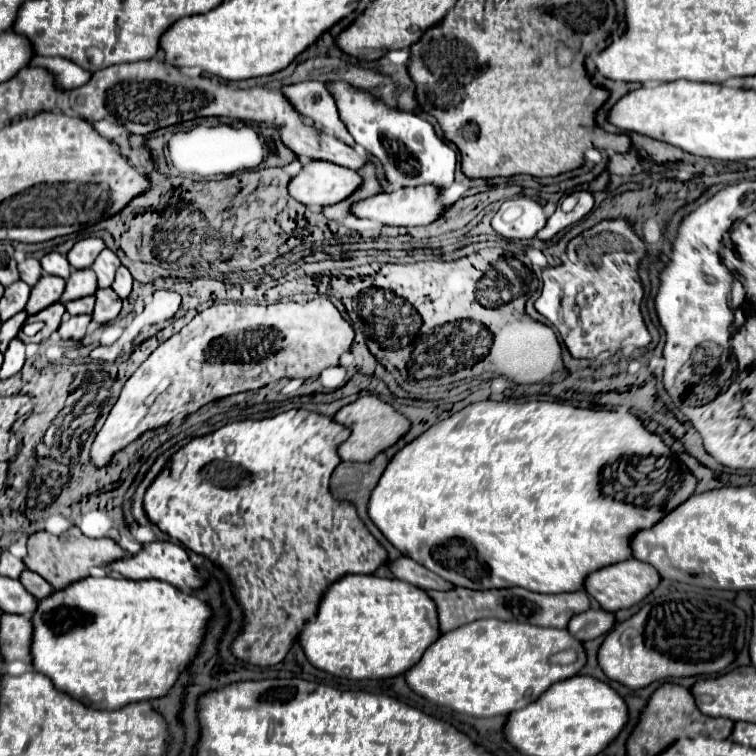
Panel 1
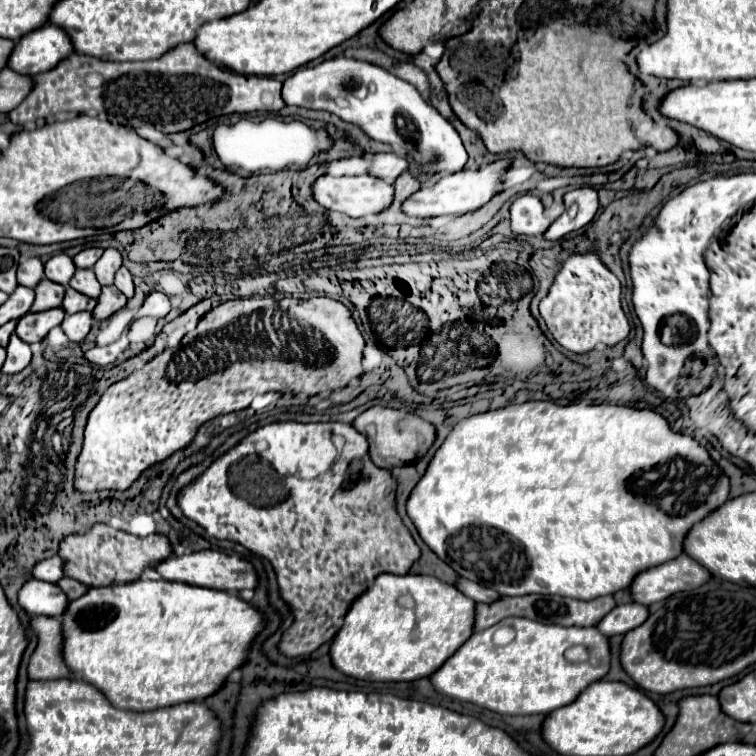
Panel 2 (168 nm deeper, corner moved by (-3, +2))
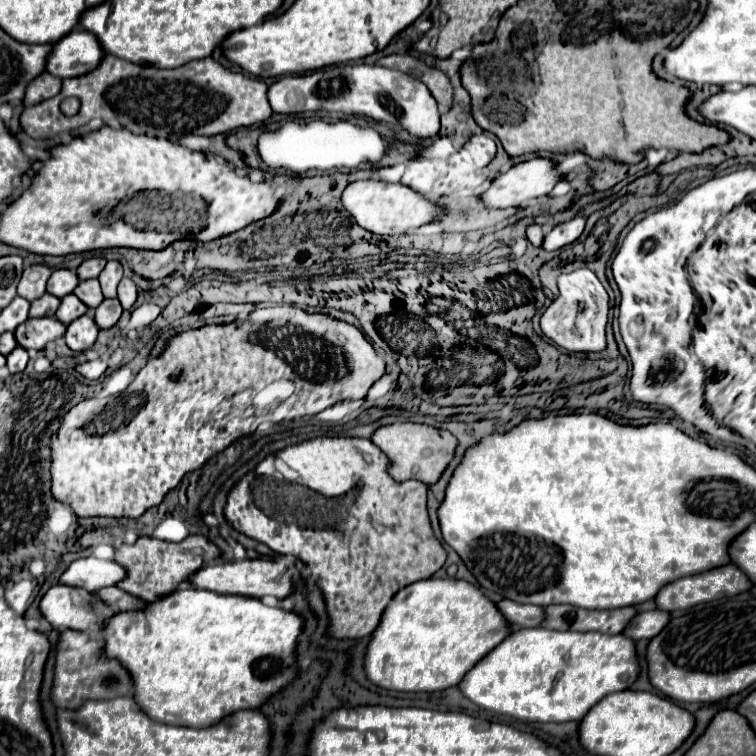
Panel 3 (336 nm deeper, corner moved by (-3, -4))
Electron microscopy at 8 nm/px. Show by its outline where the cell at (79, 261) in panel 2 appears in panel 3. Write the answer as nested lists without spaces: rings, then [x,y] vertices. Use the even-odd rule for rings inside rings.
[[[94,256],[94,258],[88,258],[88,260],[84,260],[80,266],[78,266],[78,278],[80,280],[88,280],[88,278],[98,278],[98,274],[102,272],[102,268],[106,266],[106,258],[98,258],[98,256]]]

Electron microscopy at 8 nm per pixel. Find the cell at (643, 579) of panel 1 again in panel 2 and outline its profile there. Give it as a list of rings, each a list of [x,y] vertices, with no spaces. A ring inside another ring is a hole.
[[[680,556],[662,566],[646,570],[638,574],[630,586],[634,602],[638,604],[654,604],[676,592],[694,590],[706,584],[712,578],[700,562],[688,556]]]

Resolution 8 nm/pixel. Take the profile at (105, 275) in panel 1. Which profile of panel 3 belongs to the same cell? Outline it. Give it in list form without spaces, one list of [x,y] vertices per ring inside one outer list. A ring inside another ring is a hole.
[[[110,260],[98,276],[104,298],[116,298],[116,286],[120,278],[122,278],[122,264],[118,260]]]

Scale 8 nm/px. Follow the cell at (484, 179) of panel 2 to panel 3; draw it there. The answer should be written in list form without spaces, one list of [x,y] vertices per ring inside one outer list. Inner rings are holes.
[[[536,156],[500,172],[492,180],[490,188],[480,194],[480,202],[486,208],[520,206],[528,200],[548,196],[560,180],[562,174],[554,170],[554,162]]]

